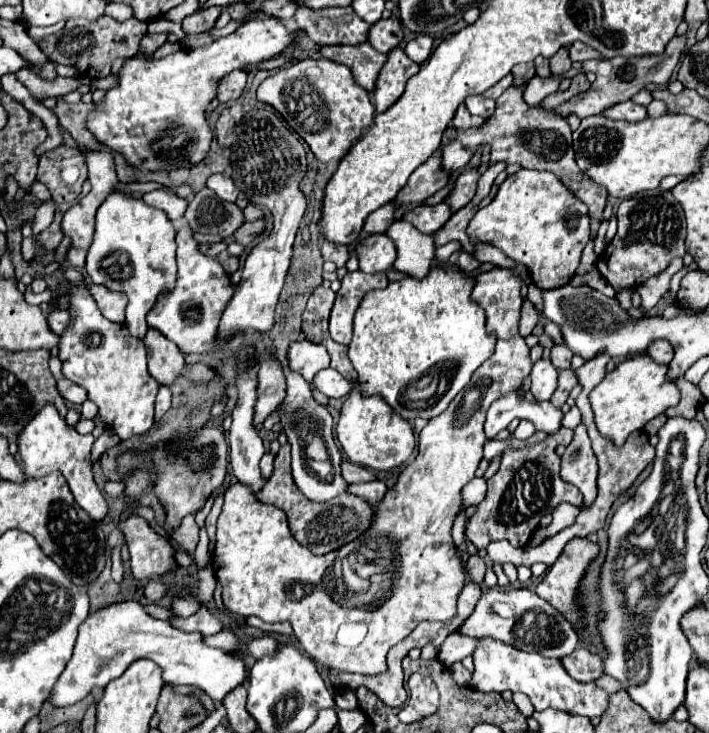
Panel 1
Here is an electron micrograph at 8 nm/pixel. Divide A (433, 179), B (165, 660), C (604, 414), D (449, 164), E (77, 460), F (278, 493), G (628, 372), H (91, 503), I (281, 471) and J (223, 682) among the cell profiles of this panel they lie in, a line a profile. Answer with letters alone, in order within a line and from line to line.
A
B J
C G
D
E H
F I

